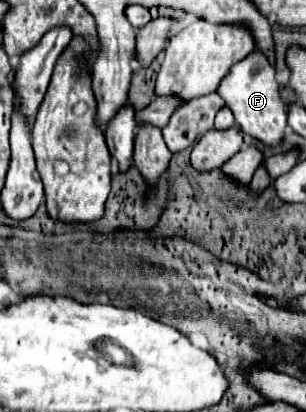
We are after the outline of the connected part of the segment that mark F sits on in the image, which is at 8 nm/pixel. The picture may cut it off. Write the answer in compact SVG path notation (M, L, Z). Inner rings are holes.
M255 50L253 54L249 54L249 58L243 58L241 62L237 62L227 74L225 82L221 82L217 92L225 98L243 134L253 136L265 146L277 146L283 142L287 132L287 106L283 104L279 94L275 68L269 66L269 62L265 62L263 54L257 54Z

